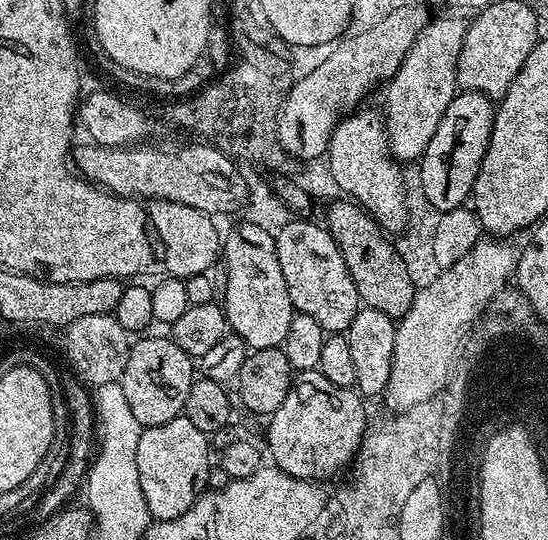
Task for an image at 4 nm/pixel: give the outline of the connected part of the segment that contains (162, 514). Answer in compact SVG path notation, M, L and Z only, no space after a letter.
M183 415L170 419L170 423L147 426L141 432L136 456L138 483L142 483L142 495L153 522L178 519L209 488L208 441L209 434L198 431Z

